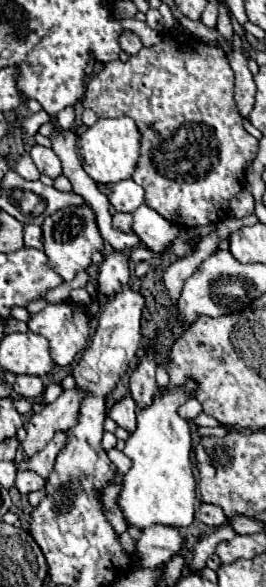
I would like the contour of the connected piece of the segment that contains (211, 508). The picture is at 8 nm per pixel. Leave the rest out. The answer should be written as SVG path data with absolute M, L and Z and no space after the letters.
M202 503L202 507L200 507L200 521L210 525L210 527L222 527L228 519L226 519L224 511L218 505Z

